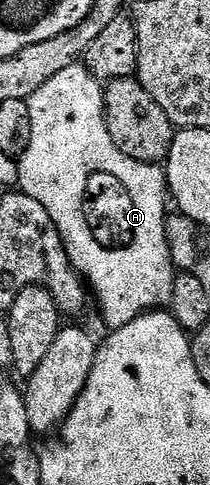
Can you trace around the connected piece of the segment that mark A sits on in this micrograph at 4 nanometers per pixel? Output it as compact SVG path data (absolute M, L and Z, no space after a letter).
M81 62L73 63L68 69L56 73L56 77L52 77L52 81L44 81L44 85L40 85L40 89L36 89L36 93L28 101L32 113L32 141L28 141L28 149L22 154L22 158L17 160L16 167L18 167L17 186L28 197L32 197L32 201L40 201L40 205L44 205L44 209L48 209L48 215L52 217L52 221L64 241L64 249L68 253L72 265L82 276L87 288L92 292L93 298L94 295L98 298L98 307L102 310L102 319L107 323L107 328L113 329L128 325L136 317L145 315L147 311L165 308L172 297L176 268L168 253L168 237L164 233L168 214L166 172L161 166L136 161L132 157L124 157L124 153L120 153L120 149L116 149L116 141L112 141L106 128L103 90L103 84Z

